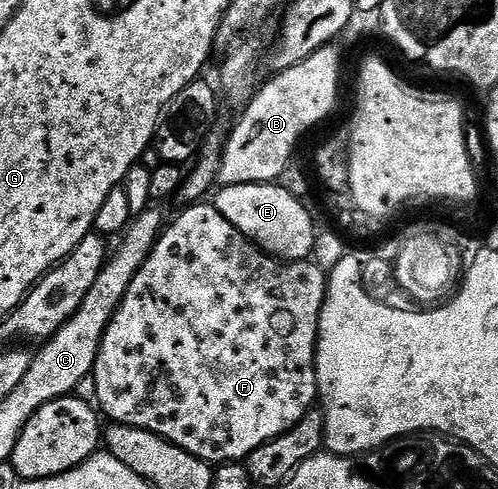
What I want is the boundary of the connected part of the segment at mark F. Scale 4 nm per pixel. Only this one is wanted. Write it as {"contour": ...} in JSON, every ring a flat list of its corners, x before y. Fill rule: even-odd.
{"contour":[[190,204,185,209,171,226,169,223,163,229,146,262,135,272,128,292,104,332,92,371,94,394,101,413,105,417,107,414,111,423,156,433,209,464,242,462,256,448,288,433,305,414,311,413,313,406,310,405,315,405,318,381,314,371,314,347,318,344,318,317,326,299,327,275,313,261,287,262,263,252,235,226,228,224,212,204]]}

